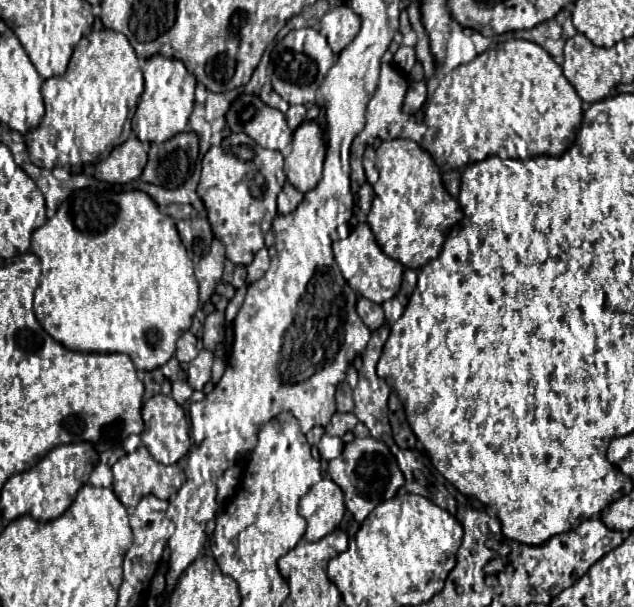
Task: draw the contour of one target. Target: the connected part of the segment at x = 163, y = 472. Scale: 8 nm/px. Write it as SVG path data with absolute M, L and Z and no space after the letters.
M138 447L134 453L126 453L124 457L120 457L114 465L112 465L112 473L114 473L114 493L118 495L118 499L126 505L126 507L136 507L138 501L146 495L156 495L158 499L168 499L172 493L176 493L180 489L180 479L174 473L176 467L168 467L162 465L158 461L152 459L152 455L148 453L146 447Z

